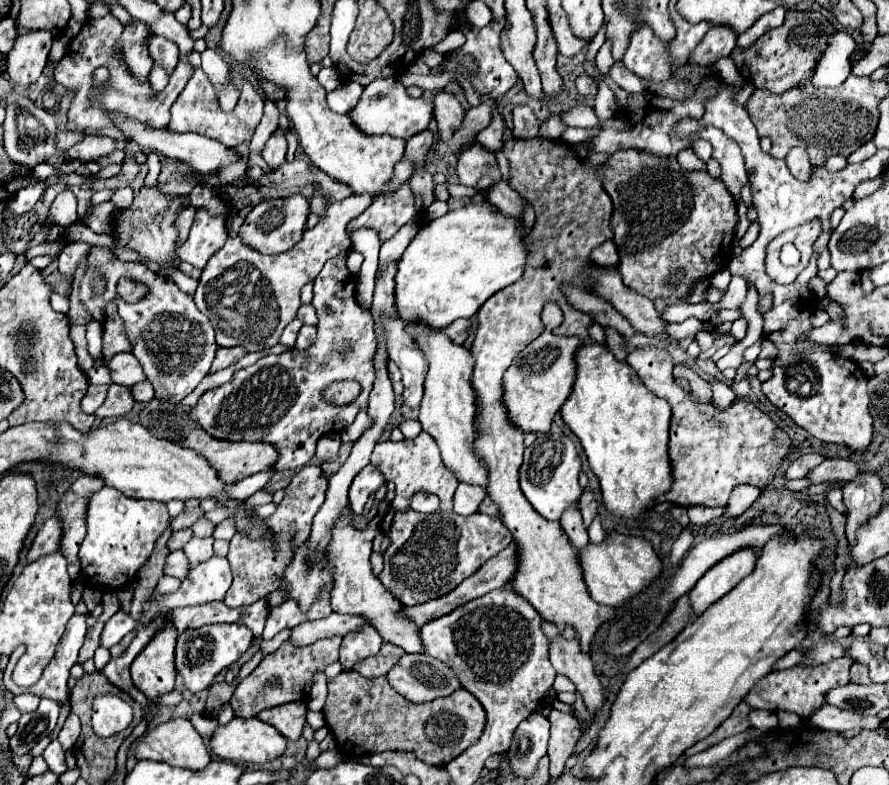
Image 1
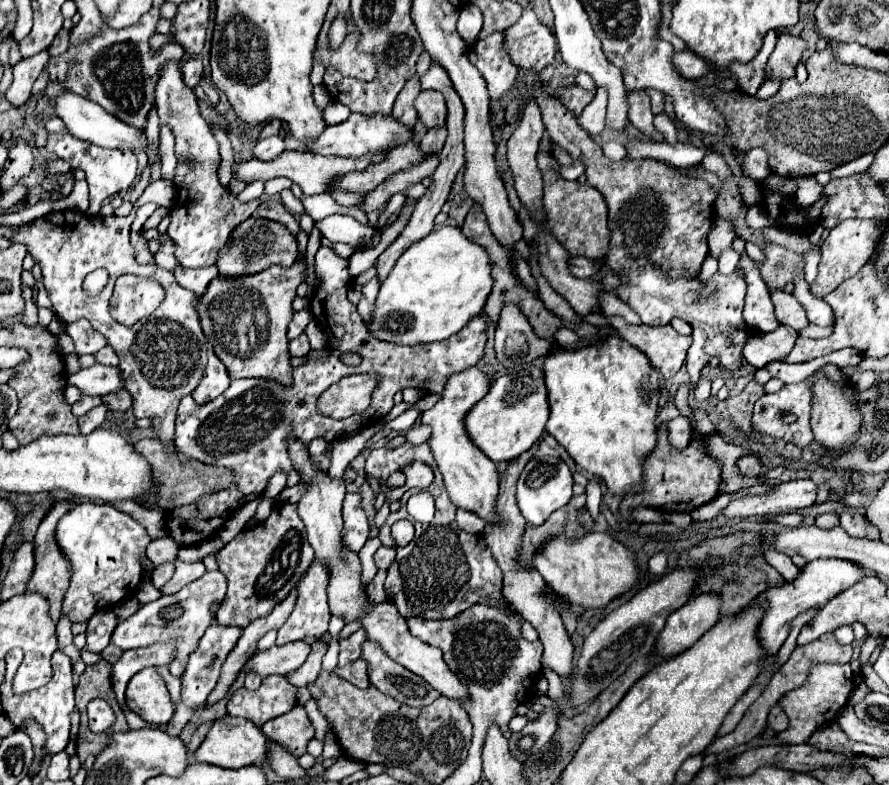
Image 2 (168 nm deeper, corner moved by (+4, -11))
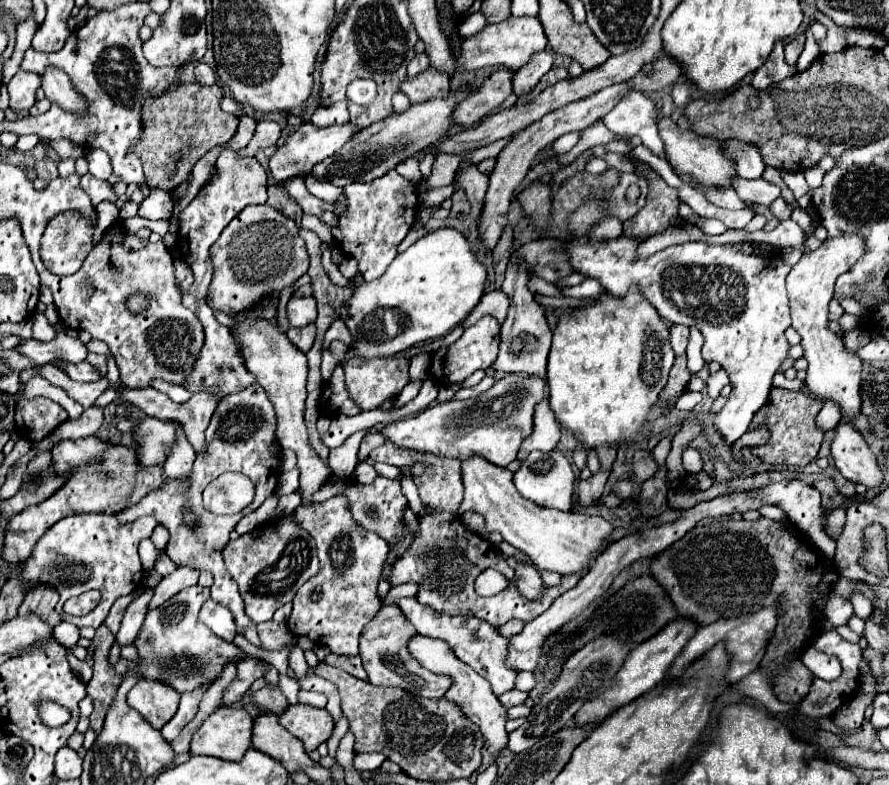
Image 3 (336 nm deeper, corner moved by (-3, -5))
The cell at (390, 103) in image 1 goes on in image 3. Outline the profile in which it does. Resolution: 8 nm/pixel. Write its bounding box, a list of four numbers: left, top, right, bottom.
[269,122,359,180]

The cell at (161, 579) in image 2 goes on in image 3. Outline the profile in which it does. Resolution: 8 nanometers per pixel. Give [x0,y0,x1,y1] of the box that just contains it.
[155,554,175,576]

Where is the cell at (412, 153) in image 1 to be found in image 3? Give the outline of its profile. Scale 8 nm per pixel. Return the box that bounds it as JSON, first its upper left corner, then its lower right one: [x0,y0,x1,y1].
[455,68,515,126]

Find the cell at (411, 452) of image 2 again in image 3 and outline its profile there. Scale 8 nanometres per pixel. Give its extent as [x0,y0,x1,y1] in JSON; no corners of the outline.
[369,442,585,628]

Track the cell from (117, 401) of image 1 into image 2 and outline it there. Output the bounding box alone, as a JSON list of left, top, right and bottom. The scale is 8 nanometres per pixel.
[78,404,108,434]

